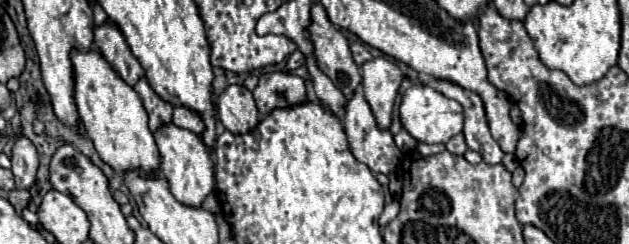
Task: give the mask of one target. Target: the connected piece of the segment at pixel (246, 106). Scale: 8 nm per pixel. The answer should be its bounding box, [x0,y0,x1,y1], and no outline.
[218,86,260,134]

